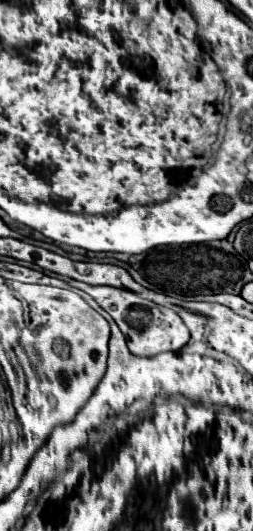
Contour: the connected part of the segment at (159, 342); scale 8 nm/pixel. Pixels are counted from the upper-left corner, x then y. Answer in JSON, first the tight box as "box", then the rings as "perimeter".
{"box":[82,287,190,357],"perimeter":[[[94,287],[94,289],[82,289],[82,291],[88,293],[90,297],[94,297],[94,301],[104,311],[110,313],[110,317],[116,321],[116,325],[120,327],[120,331],[126,337],[128,349],[138,357],[154,357],[154,355],[164,353],[164,351],[178,351],[190,341],[188,327],[168,307],[156,305],[156,303],[152,303],[148,299],[138,297],[132,291],[116,289],[116,287]]]}

